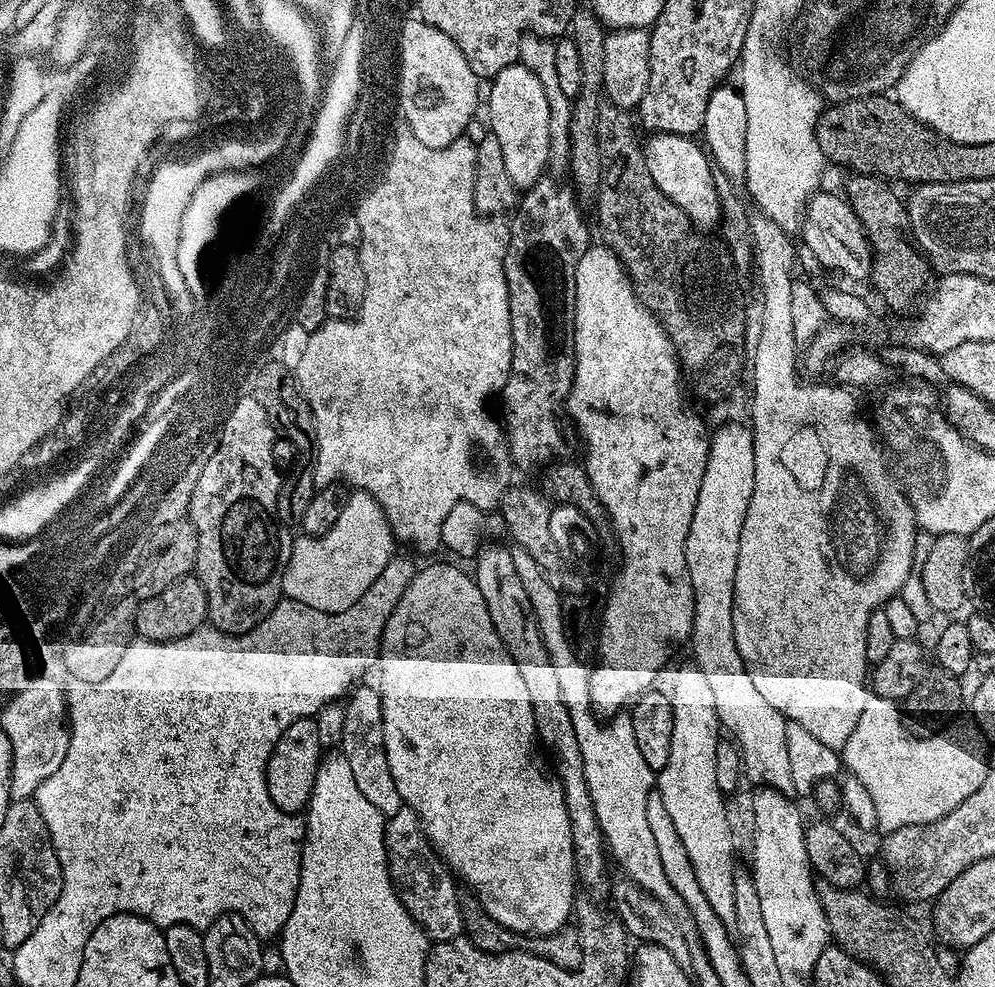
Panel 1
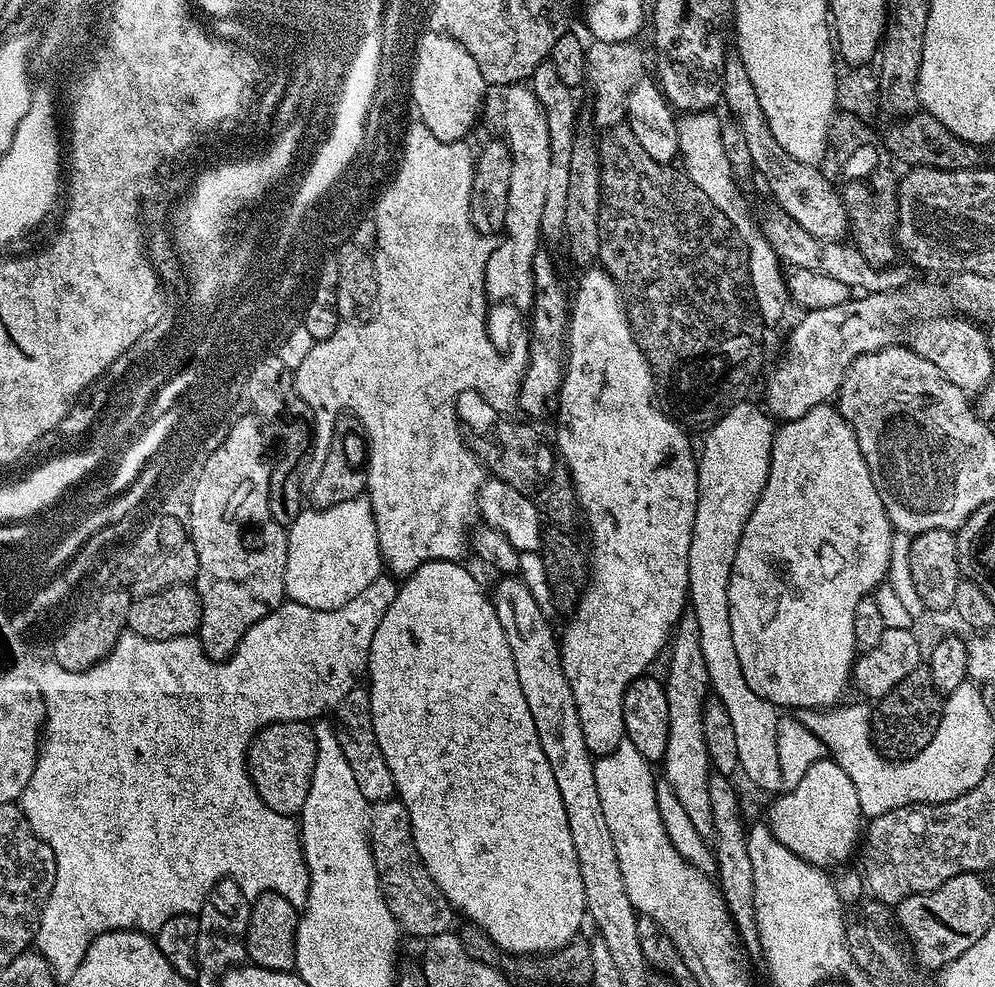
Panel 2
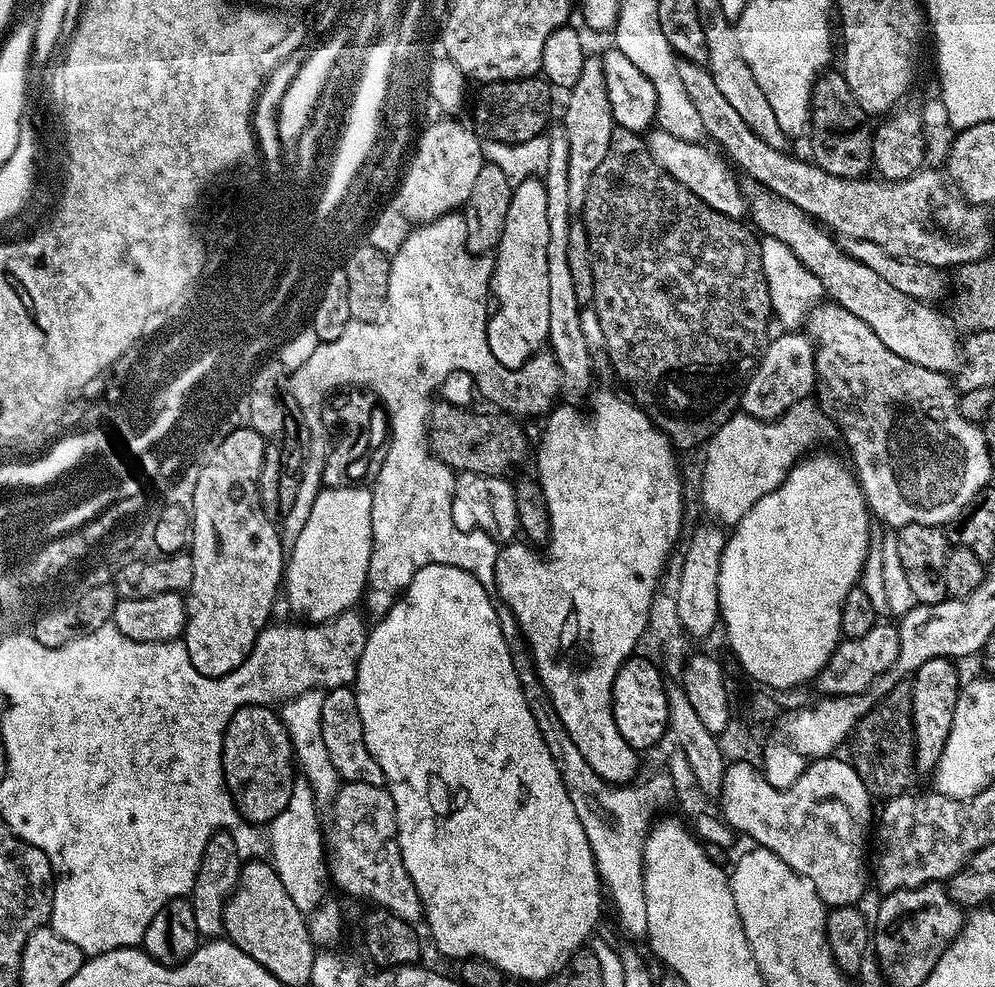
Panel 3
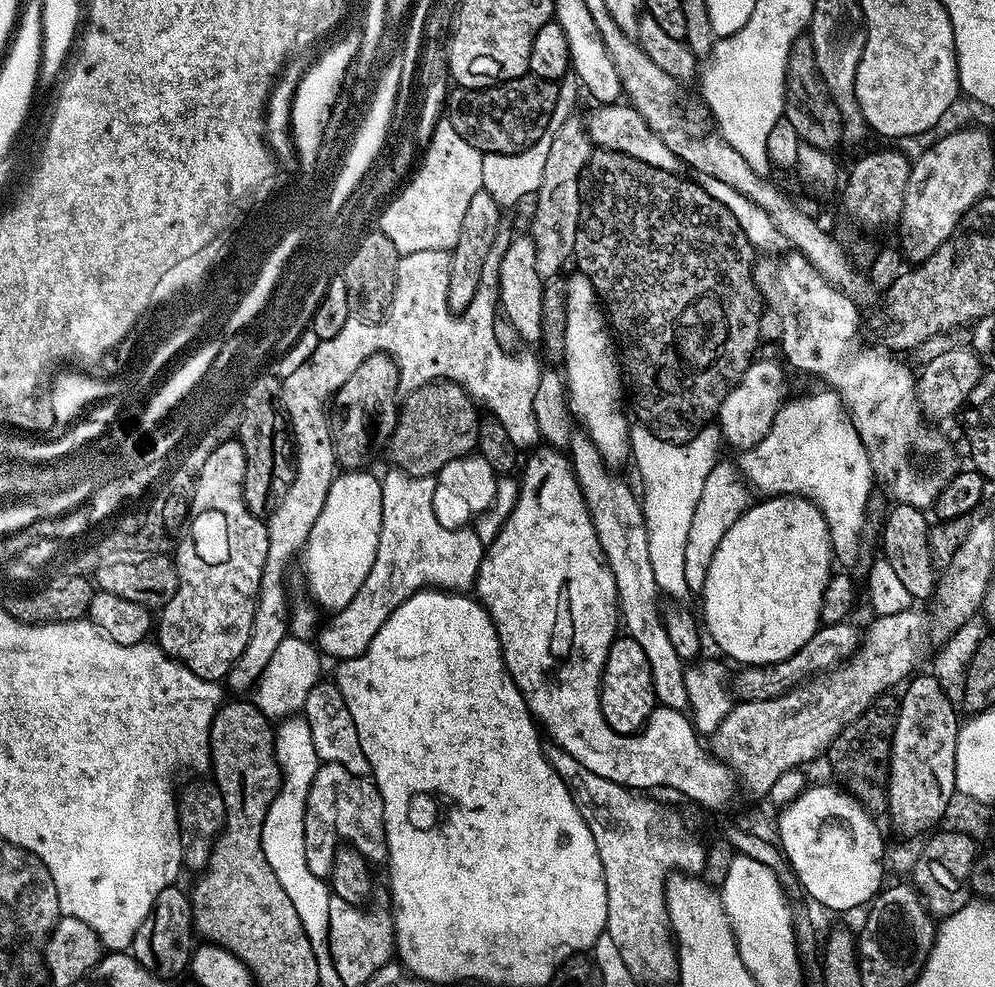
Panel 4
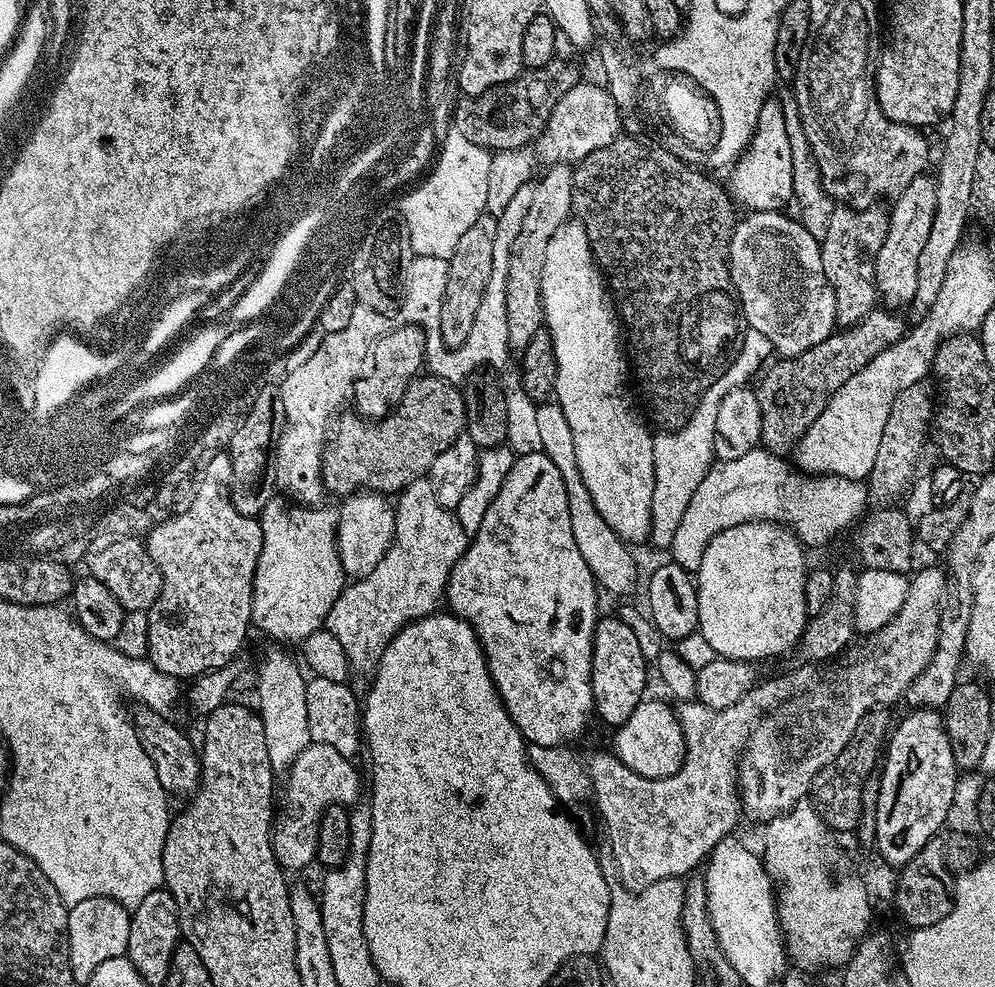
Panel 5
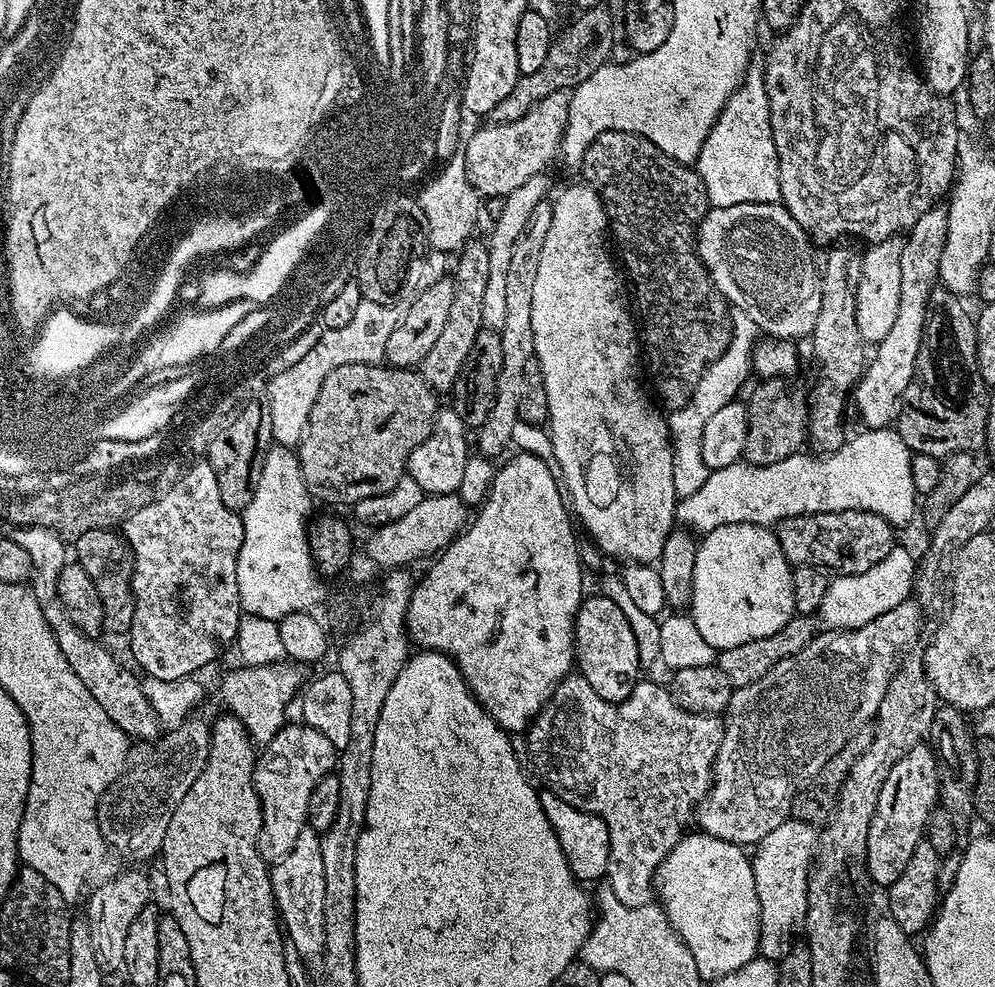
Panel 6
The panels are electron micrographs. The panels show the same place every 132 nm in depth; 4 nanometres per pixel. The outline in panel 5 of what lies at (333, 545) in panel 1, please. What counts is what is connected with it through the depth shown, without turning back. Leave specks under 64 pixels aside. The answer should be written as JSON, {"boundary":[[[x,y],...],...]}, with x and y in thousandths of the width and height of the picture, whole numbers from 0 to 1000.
{"boundary":[[[360,498],[351,503],[341,512],[338,524],[338,548],[340,561],[350,586],[370,584],[376,573],[388,561],[398,542],[398,520],[393,510],[389,511],[385,502],[377,498]]]}

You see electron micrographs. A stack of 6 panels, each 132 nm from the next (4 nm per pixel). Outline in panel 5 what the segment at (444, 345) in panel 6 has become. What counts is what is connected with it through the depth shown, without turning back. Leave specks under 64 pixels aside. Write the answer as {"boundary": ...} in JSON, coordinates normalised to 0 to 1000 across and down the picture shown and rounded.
{"boundary":[[[485,217],[473,226],[464,241],[459,242],[455,257],[449,263],[450,277],[444,302],[442,335],[444,347],[450,353],[462,352],[468,342],[472,341],[480,310],[483,309],[484,298],[487,297],[488,288],[496,274],[496,241],[501,241],[501,222]]]}

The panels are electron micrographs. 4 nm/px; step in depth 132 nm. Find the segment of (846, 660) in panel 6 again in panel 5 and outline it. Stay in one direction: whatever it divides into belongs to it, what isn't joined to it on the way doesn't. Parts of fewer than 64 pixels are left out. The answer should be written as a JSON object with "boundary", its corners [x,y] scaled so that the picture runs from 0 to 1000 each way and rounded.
{"boundary":[[[929,575],[914,587],[907,618],[903,618],[899,626],[873,647],[876,649],[865,665],[858,666],[853,673],[848,673],[841,679],[837,689],[825,688],[817,692],[811,701],[789,709],[760,735],[742,775],[742,798],[746,803],[746,823],[751,830],[753,827],[756,831],[771,833],[794,822],[804,811],[809,810],[817,801],[820,785],[834,772],[838,772],[838,768],[846,764],[854,748],[861,744],[866,723],[881,715],[896,715],[904,705],[906,708],[912,702],[915,691],[919,691],[919,687],[923,687],[923,683],[931,679],[945,646],[945,617],[951,603],[950,576],[946,575]]]}

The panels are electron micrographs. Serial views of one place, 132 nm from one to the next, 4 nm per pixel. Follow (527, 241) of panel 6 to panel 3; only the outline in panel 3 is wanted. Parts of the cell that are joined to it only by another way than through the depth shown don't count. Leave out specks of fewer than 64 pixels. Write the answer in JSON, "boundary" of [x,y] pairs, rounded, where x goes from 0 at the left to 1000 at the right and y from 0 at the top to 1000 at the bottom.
{"boundary":[[[588,60],[585,75],[577,87],[570,90],[571,106],[567,109],[565,125],[569,132],[569,144],[573,144],[573,186],[572,216],[583,217],[587,213],[589,193],[593,188],[593,180],[605,160],[609,160],[609,152],[613,152],[613,136],[617,129],[613,101],[609,99],[609,75],[605,71],[602,60]]]}

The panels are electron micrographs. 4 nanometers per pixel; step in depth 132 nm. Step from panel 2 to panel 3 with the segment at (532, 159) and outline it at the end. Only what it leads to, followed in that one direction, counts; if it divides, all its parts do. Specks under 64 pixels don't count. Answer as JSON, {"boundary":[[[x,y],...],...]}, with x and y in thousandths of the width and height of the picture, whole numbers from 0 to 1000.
{"boundary":[[[533,180],[516,189],[505,241],[495,258],[491,288],[494,313],[489,328],[490,351],[498,365],[511,374],[521,373],[527,362],[542,358],[551,343],[553,313],[550,312],[548,259],[552,225],[548,207],[549,193],[544,181]]]}

